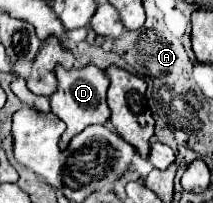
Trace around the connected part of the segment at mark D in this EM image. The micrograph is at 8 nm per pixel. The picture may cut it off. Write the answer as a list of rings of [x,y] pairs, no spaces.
[[[93,63],[79,69],[65,69],[57,65],[57,89],[53,91],[53,95],[49,95],[49,101],[51,101],[51,113],[57,115],[67,125],[67,131],[61,137],[61,147],[65,147],[69,139],[79,131],[83,131],[87,125],[105,123],[109,119],[109,107],[105,101],[107,87],[109,87],[109,79]]]

